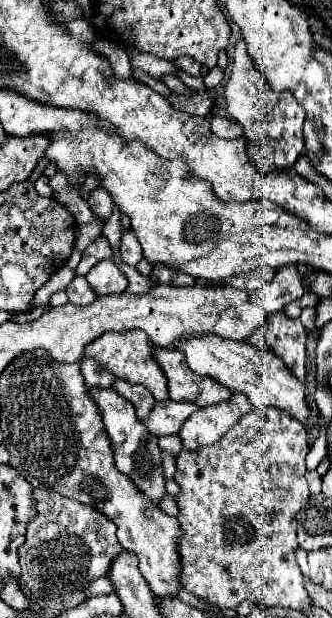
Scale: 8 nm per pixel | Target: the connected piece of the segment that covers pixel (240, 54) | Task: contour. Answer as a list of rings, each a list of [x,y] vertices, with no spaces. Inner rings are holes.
[[[239,40],[233,54],[233,70],[225,84],[227,112],[243,126],[243,134],[249,140],[249,154],[261,172],[273,172],[279,168],[293,166],[305,148],[303,120],[305,112],[291,92],[275,94],[263,74],[257,70],[255,60],[247,52],[245,40]]]

